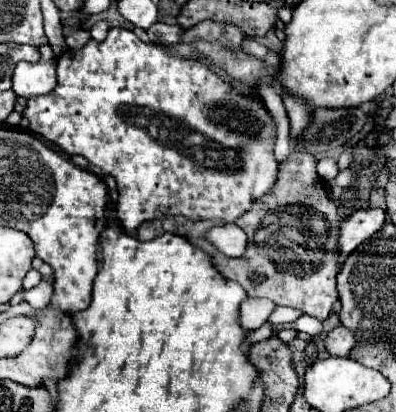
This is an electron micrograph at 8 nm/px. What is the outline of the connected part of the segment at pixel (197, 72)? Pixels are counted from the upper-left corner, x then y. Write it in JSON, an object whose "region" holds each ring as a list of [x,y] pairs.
{"region":[[[111,28],[109,36],[105,42],[95,42],[89,40],[81,50],[65,50],[59,58],[57,58],[57,86],[43,96],[33,96],[27,100],[25,106],[25,118],[29,120],[29,130],[33,134],[41,134],[45,140],[57,144],[59,148],[63,148],[69,156],[73,154],[81,154],[85,156],[93,166],[101,168],[103,172],[109,172],[115,180],[117,180],[117,190],[119,190],[119,202],[117,202],[117,218],[123,224],[125,232],[129,232],[129,236],[133,236],[131,232],[137,230],[137,226],[141,222],[153,220],[153,218],[163,218],[163,216],[185,216],[185,218],[193,218],[193,220],[225,220],[225,222],[235,222],[243,212],[249,210],[249,204],[263,196],[265,192],[269,192],[269,186],[273,186],[275,178],[277,178],[277,170],[279,164],[273,158],[273,146],[275,146],[275,122],[273,116],[269,114],[269,110],[255,100],[249,100],[241,94],[237,94],[229,84],[225,84],[217,74],[213,74],[205,62],[197,62],[197,60],[189,60],[187,56],[193,50],[203,52],[205,56],[209,56],[217,66],[225,68],[229,72],[229,76],[239,78],[241,82],[245,82],[249,88],[257,90],[259,80],[275,84],[275,70],[271,66],[265,66],[261,60],[257,58],[249,58],[241,48],[237,48],[237,52],[225,50],[219,44],[173,44],[171,46],[177,56],[169,56],[167,52],[163,52],[161,48],[149,46],[145,42],[141,42],[133,32],[129,30],[121,30],[121,28]]]}

